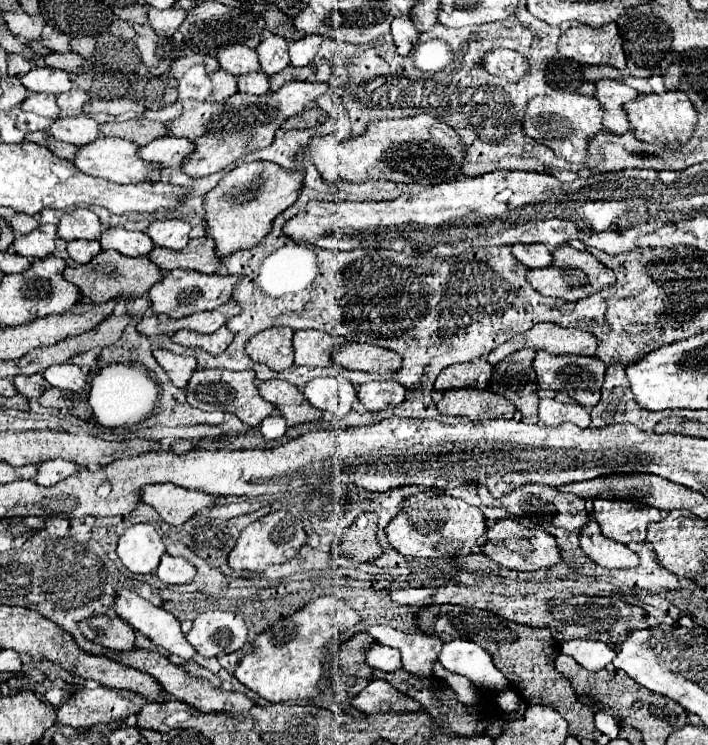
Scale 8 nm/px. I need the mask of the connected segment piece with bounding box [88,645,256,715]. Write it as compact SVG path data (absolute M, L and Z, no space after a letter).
M94 645L92 649L88 649L90 655L108 655L110 659L122 663L122 665L128 665L132 669L138 669L138 671L144 671L148 675L152 675L154 679L158 679L158 683L162 685L162 689L172 695L174 699L178 701L184 701L192 707L198 707L202 713L218 713L218 711L226 711L228 715L242 715L242 713L248 713L250 707L254 707L256 703L252 699L248 699L244 693L240 691L222 691L220 687L214 687L212 683L208 683L206 679L200 679L200 677L194 677L190 675L182 665L174 665L166 655L158 653L158 651L148 651L148 649L130 649L130 651L120 651L120 653L114 653L110 649L102 649L100 645Z

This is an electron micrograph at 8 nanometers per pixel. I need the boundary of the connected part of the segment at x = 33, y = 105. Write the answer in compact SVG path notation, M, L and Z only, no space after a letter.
M28 93L28 97L22 101L20 109L22 111L32 111L36 115L50 117L50 119L58 119L60 117L60 109L56 105L56 97L54 95L46 95L46 93Z

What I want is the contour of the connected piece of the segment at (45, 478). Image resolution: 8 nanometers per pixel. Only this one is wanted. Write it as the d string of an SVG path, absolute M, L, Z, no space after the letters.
M50 459L50 461L44 461L42 465L38 465L38 473L34 477L34 481L42 487L50 487L74 473L78 473L78 465L70 463L70 461L62 461L62 459Z

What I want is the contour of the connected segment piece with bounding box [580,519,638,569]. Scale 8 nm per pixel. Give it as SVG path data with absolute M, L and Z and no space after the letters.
M590 519L580 529L580 547L594 563L606 569L624 569L638 565L638 555L632 553L626 545L606 539L594 519Z

